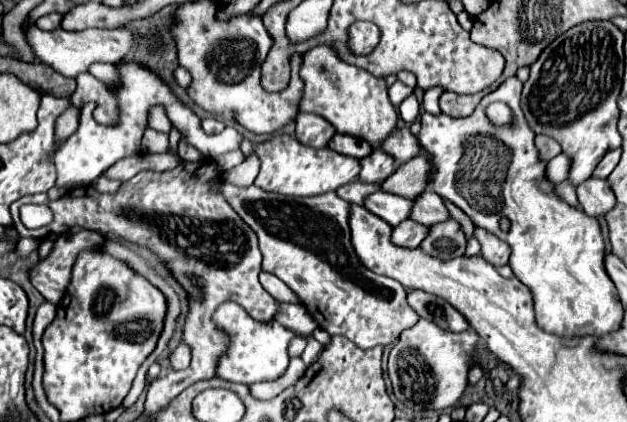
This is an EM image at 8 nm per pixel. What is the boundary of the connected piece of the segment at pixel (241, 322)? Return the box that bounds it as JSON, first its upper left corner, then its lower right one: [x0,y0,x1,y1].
[212,301,298,383]

